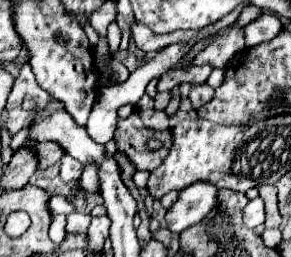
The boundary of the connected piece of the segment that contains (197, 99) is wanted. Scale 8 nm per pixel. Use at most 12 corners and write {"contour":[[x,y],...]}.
{"contour":[[209,84],[195,86],[189,94],[193,108],[213,98]]}

